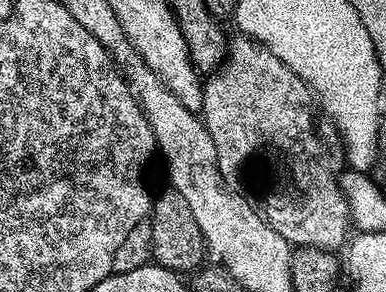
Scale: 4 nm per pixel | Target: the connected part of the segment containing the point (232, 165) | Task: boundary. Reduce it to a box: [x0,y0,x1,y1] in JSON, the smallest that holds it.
[200,34,350,250]

